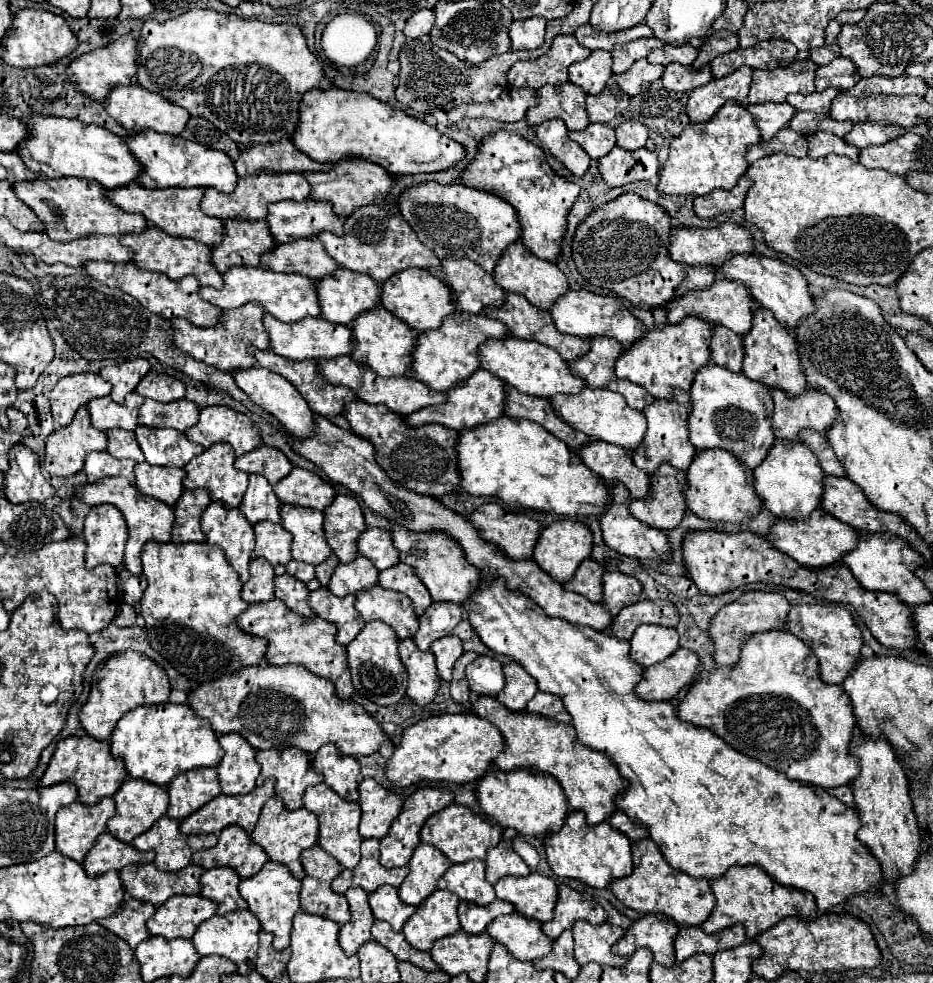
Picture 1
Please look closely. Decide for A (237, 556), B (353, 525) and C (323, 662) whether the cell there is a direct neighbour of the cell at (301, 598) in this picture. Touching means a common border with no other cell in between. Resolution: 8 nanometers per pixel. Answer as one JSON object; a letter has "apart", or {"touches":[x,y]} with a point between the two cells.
{"A":"apart","B":"apart","C":{"touches":[292,609]}}

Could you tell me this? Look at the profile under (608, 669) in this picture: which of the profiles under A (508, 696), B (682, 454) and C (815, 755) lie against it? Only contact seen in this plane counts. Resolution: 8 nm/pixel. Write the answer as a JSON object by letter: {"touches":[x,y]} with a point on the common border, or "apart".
{"A":{"touches":[528,673]},"B":"apart","C":{"touches":[747,754]}}

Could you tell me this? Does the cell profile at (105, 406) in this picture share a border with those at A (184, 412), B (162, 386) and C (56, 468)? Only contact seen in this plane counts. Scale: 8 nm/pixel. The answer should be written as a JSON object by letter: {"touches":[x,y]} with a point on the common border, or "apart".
{"A":{"touches":[139,410]},"B":{"touches":[140,394]},"C":{"touches":[91,422]}}

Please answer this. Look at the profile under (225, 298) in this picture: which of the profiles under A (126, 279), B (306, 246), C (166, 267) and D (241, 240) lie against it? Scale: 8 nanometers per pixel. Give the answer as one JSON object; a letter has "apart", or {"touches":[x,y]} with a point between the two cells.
{"A":{"touches":[207,300]},"B":{"touches":[285,272]},"C":{"touches":[213,286]},"D":{"touches":[239,265]}}

